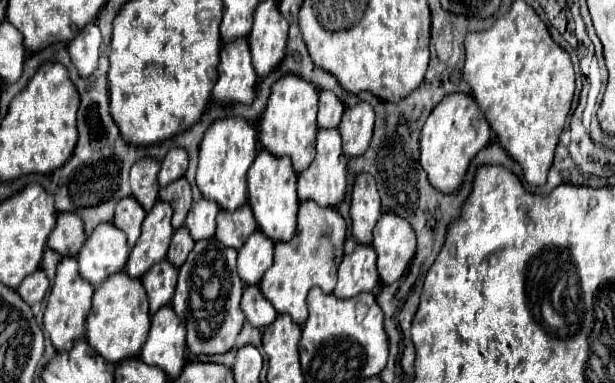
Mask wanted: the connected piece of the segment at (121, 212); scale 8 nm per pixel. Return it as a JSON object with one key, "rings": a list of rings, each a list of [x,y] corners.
{"rings":[[[133,196],[123,198],[123,202],[119,202],[119,206],[115,208],[113,224],[127,234],[127,240],[129,240],[131,248],[135,246],[135,242],[141,234],[143,218],[145,218],[145,210],[139,206],[139,202],[135,202]]]}

